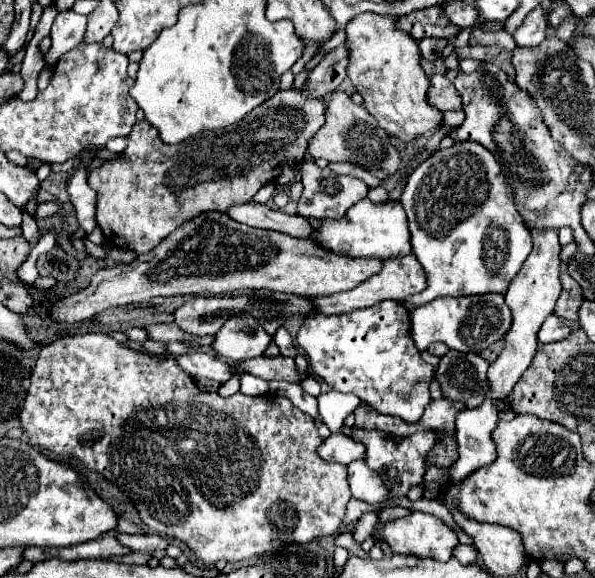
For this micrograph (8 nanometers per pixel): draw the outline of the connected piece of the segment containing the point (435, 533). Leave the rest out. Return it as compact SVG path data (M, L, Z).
M413 512L405 518L397 518L385 524L379 524L379 540L383 540L395 554L401 556L419 556L419 558L433 558L433 560L449 560L453 548L459 544L455 532L445 526L437 516Z

